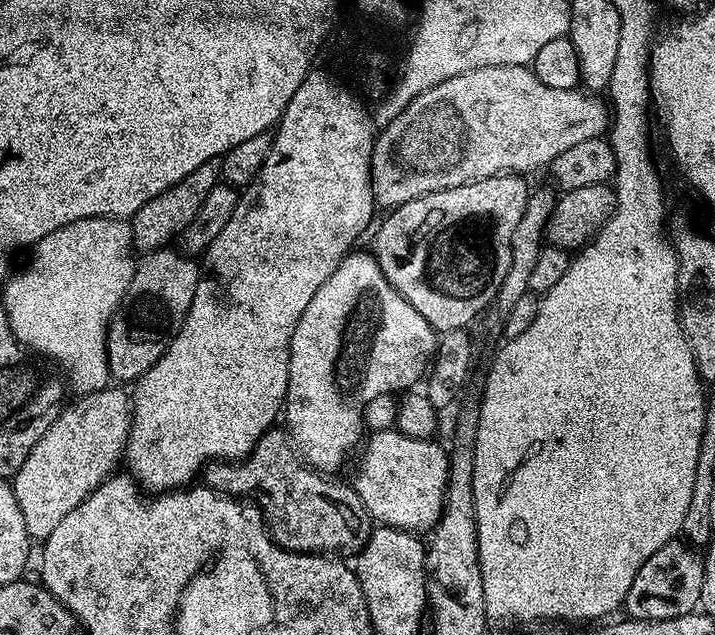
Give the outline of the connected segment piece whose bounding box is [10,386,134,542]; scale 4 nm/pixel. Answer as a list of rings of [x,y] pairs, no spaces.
[[[109,386],[97,392],[83,393],[72,405],[61,407],[60,415],[48,427],[46,434],[34,442],[30,454],[26,454],[26,462],[11,477],[14,498],[18,502],[18,510],[22,510],[22,522],[26,522],[26,530],[33,541],[42,542],[74,510],[98,485],[103,484],[109,476],[117,471],[116,463],[121,463],[128,447],[128,435],[132,429],[133,401],[123,392],[123,387]]]

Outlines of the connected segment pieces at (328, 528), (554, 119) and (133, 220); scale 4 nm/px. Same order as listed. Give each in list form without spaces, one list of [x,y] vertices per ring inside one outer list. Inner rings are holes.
[[[269,430],[252,448],[252,453],[235,462],[209,462],[202,469],[207,487],[233,498],[253,496],[260,503],[263,523],[272,541],[287,552],[309,554],[355,554],[368,541],[374,524],[362,501],[353,499],[352,524],[336,499],[340,488],[335,479],[308,467],[292,447],[287,431]]]
[[[515,64],[514,66],[482,66],[478,70],[466,70],[466,74],[458,74],[454,78],[446,78],[446,82],[438,82],[438,86],[434,86],[430,90],[426,90],[422,94],[418,94],[418,98],[414,98],[410,102],[410,106],[406,106],[406,110],[402,110],[402,114],[398,114],[398,118],[394,118],[385,128],[379,129],[378,135],[372,142],[372,198],[377,205],[380,204],[384,210],[391,210],[400,204],[405,204],[411,200],[416,200],[419,196],[425,196],[431,192],[438,190],[450,190],[454,186],[466,186],[470,182],[478,182],[482,178],[494,178],[495,176],[503,176],[505,174],[528,174],[524,172],[532,172],[535,168],[547,169],[551,165],[554,158],[558,158],[558,154],[562,154],[562,150],[570,150],[570,146],[578,146],[578,142],[586,142],[595,136],[603,137],[610,127],[610,108],[603,99],[596,94],[589,94],[584,90],[554,90],[536,77],[531,67],[523,64]]]
[[[216,160],[202,162],[194,174],[186,174],[182,182],[162,190],[150,202],[141,206],[132,217],[130,217],[130,240],[135,251],[140,254],[151,254],[160,248],[171,245],[172,239],[179,237],[188,229],[190,222],[198,218],[198,210],[202,210],[202,202],[206,202],[206,194],[214,190],[216,184],[221,183],[220,165]]]

